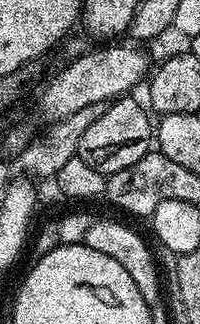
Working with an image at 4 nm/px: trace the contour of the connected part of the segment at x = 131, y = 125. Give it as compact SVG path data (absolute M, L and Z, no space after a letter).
M123 96L111 101L104 116L100 116L100 120L94 121L88 127L88 132L84 132L80 139L78 158L84 160L84 164L88 164L89 167L96 168L96 172L109 176L121 170L129 170L136 164L136 160L151 153L156 130L147 107L143 103L142 106L134 96Z

